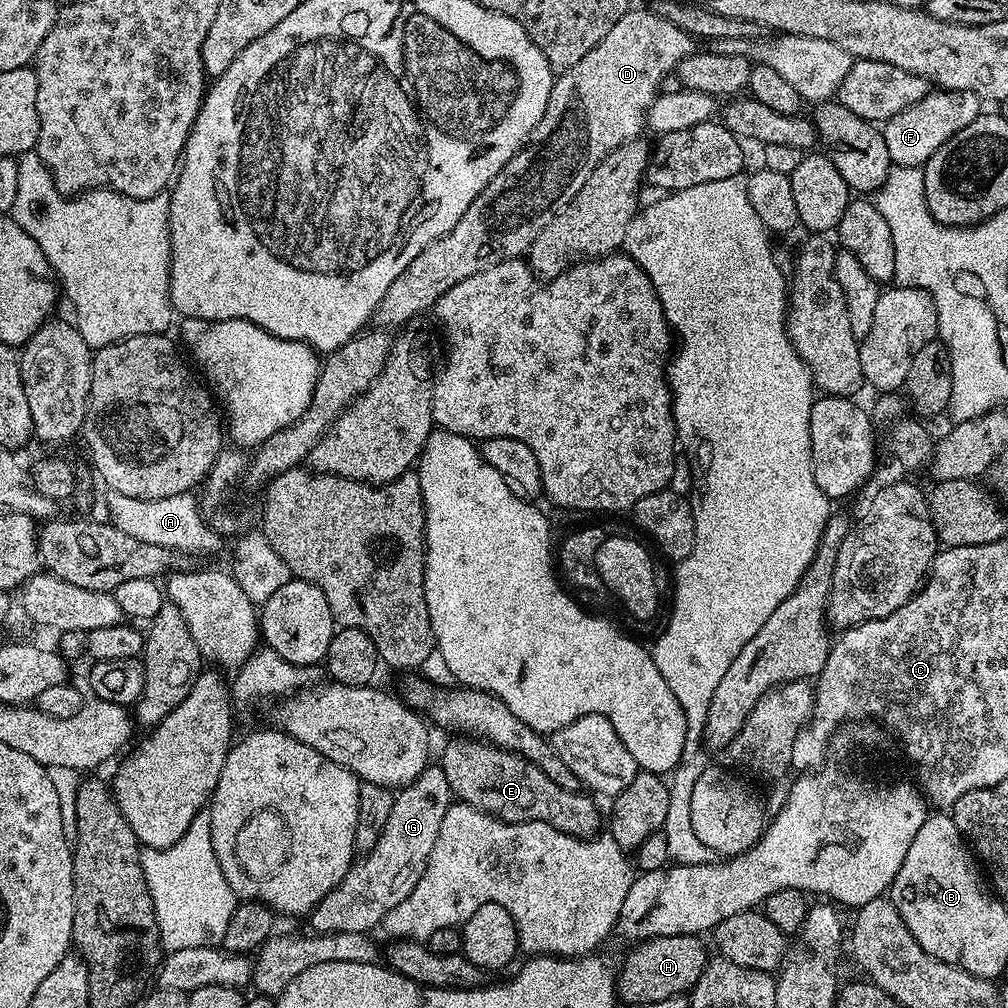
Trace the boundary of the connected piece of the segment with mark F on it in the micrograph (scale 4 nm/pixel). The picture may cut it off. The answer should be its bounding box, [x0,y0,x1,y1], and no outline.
[881,88,982,168]

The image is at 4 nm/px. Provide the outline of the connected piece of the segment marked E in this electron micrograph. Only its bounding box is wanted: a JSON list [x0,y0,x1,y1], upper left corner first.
[438,734,601,838]

